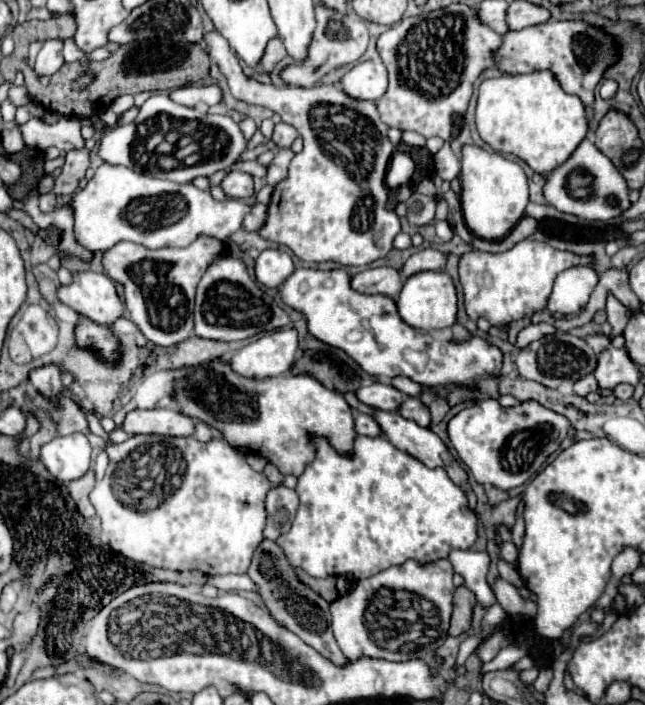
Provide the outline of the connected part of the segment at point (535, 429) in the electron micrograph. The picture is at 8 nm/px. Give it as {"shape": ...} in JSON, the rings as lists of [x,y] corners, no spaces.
{"shape":[[[497,399],[479,401],[459,411],[447,425],[449,441],[471,475],[481,485],[513,489],[539,473],[549,455],[553,455],[565,439],[571,423],[537,401],[523,401],[511,409],[499,405]]]}

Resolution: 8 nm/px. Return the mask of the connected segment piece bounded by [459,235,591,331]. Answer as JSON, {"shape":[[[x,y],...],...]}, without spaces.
{"shape":[[[530,236],[515,243],[505,253],[469,251],[459,257],[459,281],[463,285],[463,301],[469,319],[485,317],[491,327],[509,331],[509,325],[519,319],[529,319],[537,311],[547,309],[557,273],[571,265],[591,265],[591,257],[579,257],[571,251],[559,251],[547,241]]]}

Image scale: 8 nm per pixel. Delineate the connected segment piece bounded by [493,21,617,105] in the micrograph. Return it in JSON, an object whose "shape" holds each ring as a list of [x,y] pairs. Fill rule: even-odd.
{"shape":[[[547,21],[521,31],[507,31],[501,47],[493,53],[493,61],[499,71],[509,75],[549,69],[567,93],[575,93],[585,105],[591,105],[595,85],[599,83],[603,71],[617,61],[617,51],[611,35],[589,27],[583,21]]]}

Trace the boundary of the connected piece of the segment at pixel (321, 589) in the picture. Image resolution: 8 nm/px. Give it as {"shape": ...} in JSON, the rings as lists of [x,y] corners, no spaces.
{"shape":[[[295,569],[297,573],[297,579],[303,583],[303,585],[309,585],[317,595],[321,595],[327,603],[335,601],[337,599],[337,589],[335,589],[335,579],[337,577],[327,577],[327,579],[315,579],[307,573],[303,573],[301,569]]]}

